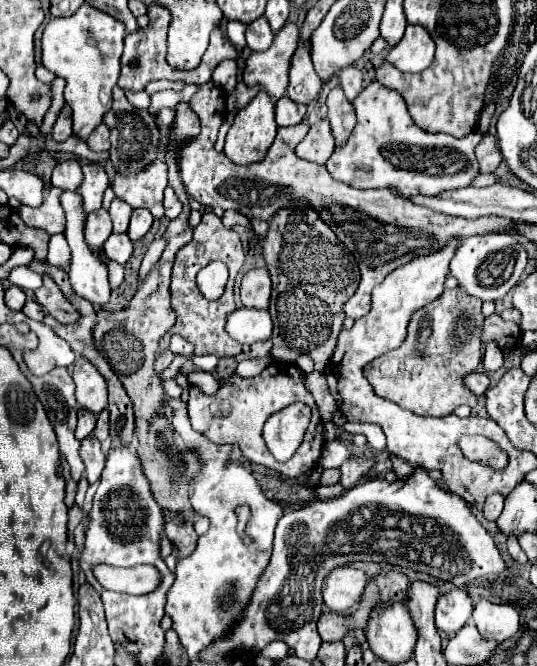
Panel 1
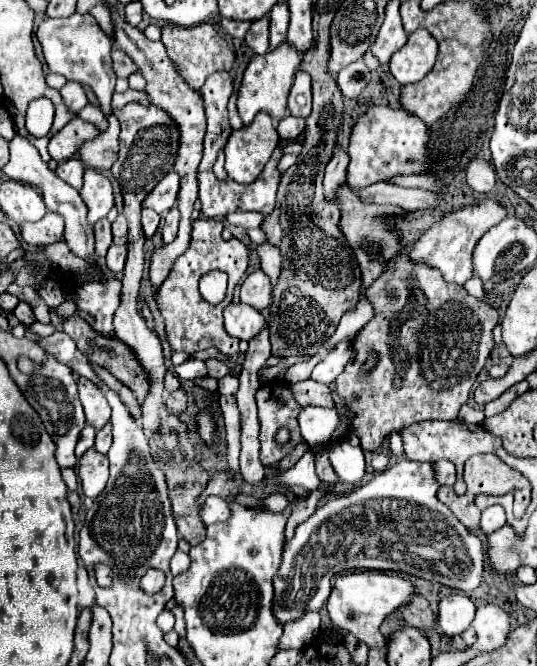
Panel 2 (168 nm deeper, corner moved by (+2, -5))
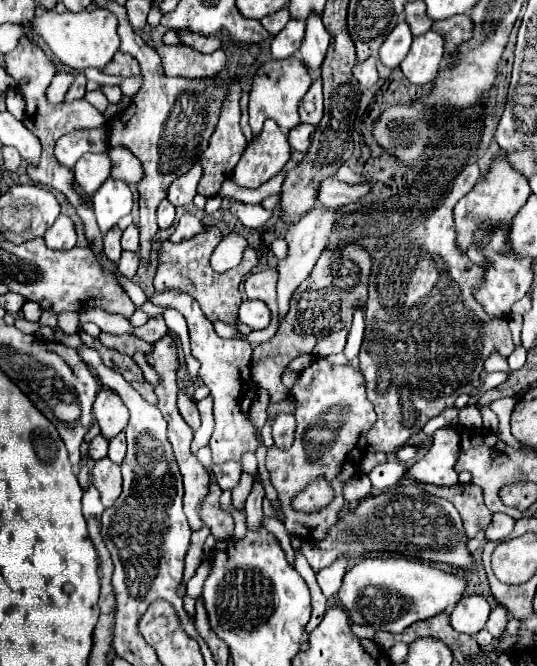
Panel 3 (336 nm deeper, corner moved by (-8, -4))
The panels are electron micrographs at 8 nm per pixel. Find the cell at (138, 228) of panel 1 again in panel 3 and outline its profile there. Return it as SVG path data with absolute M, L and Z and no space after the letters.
M162 201L158 207L158 227L168 229L174 223L174 217L176 217L176 209L172 207L172 203Z

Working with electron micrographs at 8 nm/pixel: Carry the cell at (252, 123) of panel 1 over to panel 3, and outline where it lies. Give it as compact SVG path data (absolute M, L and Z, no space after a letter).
M268 119L262 133L248 143L238 165L232 171L232 181L240 187L256 189L284 169L290 159L290 145L276 121Z

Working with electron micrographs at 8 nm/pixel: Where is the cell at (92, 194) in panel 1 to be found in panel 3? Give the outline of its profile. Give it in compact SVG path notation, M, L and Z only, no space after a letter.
M108 179L92 197L96 221L102 233L110 231L132 209L132 191L124 181Z

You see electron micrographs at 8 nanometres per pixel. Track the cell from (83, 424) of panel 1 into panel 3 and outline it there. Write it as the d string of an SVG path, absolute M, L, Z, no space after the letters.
M96 435L92 441L90 441L90 457L94 461L100 461L104 459L108 453L108 441L102 437L102 435Z

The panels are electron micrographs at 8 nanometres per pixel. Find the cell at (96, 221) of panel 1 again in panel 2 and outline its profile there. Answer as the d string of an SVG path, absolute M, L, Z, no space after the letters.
M106 218L98 220L94 224L94 236L96 236L96 256L104 258L106 250L112 244L112 232L110 232L110 222Z

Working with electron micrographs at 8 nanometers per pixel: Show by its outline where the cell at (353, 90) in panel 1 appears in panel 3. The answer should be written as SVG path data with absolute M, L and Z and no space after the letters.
M368 57L364 63L356 63L354 67L354 77L360 81L364 87L372 87L378 81L378 71L376 71L376 57Z

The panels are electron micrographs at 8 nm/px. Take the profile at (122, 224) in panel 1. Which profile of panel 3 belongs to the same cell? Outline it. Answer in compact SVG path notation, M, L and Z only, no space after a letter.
M130 225L124 235L122 235L122 249L124 251L138 251L140 243L138 243L138 227Z

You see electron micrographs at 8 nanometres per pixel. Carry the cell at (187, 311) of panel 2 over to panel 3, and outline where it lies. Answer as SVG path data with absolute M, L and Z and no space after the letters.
M208 227L206 233L196 235L188 241L182 243L170 243L164 241L162 249L160 249L160 259L158 259L158 269L154 275L154 289L166 289L166 287L178 287L186 293L190 293L198 303L200 309L204 311L204 315L210 321L226 321L230 325L234 325L236 319L236 311L242 303L240 299L240 291L238 285L244 279L246 273L250 273L250 269L258 263L254 249L246 249L242 263L236 269L230 269L226 273L214 273L210 267L210 255L216 249L216 245L220 243L222 233L218 231L218 227Z

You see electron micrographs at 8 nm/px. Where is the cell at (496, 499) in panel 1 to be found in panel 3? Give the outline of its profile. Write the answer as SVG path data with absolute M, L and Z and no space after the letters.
M494 513L492 521L486 527L486 539L488 541L502 541L502 539L506 539L512 533L514 523L516 521L510 515L506 515L506 513Z

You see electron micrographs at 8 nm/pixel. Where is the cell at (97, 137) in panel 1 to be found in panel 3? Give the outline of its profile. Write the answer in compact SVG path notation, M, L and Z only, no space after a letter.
M110 149L110 159L112 159L112 177L122 179L126 183L140 183L142 179L142 167L136 157L130 155L128 149Z

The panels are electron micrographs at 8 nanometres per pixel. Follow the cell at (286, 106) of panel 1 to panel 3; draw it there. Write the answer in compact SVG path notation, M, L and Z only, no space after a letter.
M302 123L302 125L298 125L296 129L292 129L292 131L288 133L290 147L292 147L294 151L306 153L306 151L308 151L308 147L310 147L310 143L312 143L314 129L316 129L316 127L312 127L312 125L304 125L304 123Z

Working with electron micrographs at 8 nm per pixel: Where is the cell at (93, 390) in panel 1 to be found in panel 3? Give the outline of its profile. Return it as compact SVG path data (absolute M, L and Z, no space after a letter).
M100 389L94 401L94 417L100 425L102 435L110 441L114 439L120 431L124 431L126 423L128 423L128 409L124 407L122 399L108 389Z

